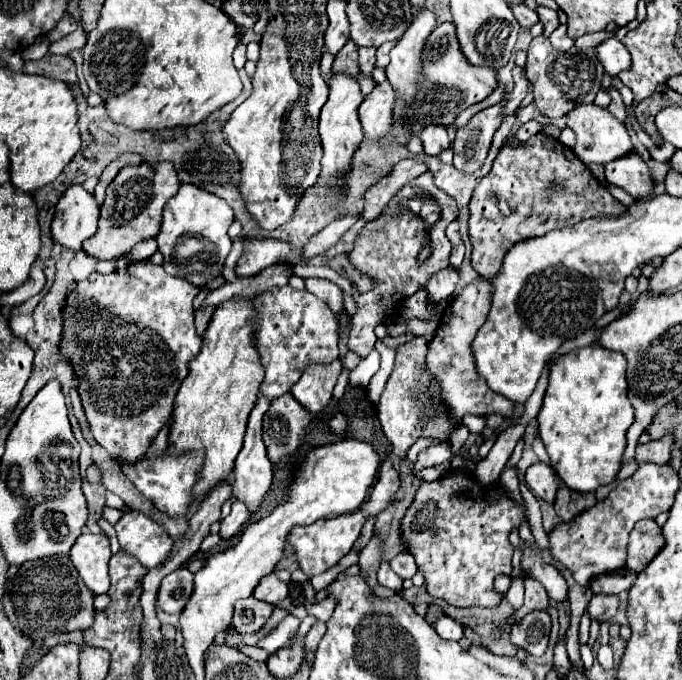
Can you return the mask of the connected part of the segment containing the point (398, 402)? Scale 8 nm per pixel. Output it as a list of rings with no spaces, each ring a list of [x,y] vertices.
[[[415,338],[403,346],[397,346],[395,356],[395,368],[387,380],[387,386],[381,394],[377,416],[383,428],[383,434],[387,436],[393,454],[401,460],[407,458],[407,450],[415,444],[417,438],[431,438],[437,442],[449,442],[449,436],[455,428],[459,428],[461,422],[447,424],[447,410],[443,410],[443,398],[439,398],[439,382],[433,380],[433,376],[427,372],[427,342],[425,338]]]

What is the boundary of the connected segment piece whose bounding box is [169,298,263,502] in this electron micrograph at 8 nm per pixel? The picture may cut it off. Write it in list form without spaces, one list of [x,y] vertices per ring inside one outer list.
[[[247,298],[247,300],[229,300],[229,302],[223,302],[223,304],[215,310],[213,320],[211,320],[211,324],[209,324],[209,328],[207,328],[207,332],[205,332],[205,336],[203,336],[201,352],[189,362],[189,374],[187,374],[187,378],[183,380],[183,384],[181,384],[181,388],[179,388],[179,392],[177,392],[177,398],[175,398],[175,408],[173,408],[173,414],[171,414],[171,420],[173,420],[173,422],[169,424],[169,454],[185,454],[185,452],[189,452],[189,450],[205,450],[205,462],[203,462],[203,468],[201,468],[201,472],[199,472],[199,484],[195,484],[195,498],[199,498],[199,502],[205,498],[207,490],[211,490],[211,486],[215,486],[215,482],[225,482],[225,480],[229,480],[231,470],[233,470],[233,462],[235,462],[235,458],[237,458],[237,454],[239,454],[239,450],[241,450],[241,446],[243,446],[243,434],[245,434],[247,418],[249,418],[249,414],[251,414],[251,410],[253,410],[253,406],[255,406],[255,402],[257,402],[257,398],[259,398],[259,384],[261,384],[261,380],[263,380],[263,366],[261,366],[261,360],[259,360],[259,354],[257,354],[255,346],[251,344],[251,342],[253,342],[253,328],[249,326],[249,318],[253,318],[253,316],[255,316],[255,314],[253,314],[253,306],[251,306],[251,300],[249,300],[249,298]]]

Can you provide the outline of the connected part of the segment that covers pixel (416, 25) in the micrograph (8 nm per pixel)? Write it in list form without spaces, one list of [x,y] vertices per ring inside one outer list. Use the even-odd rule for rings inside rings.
[[[421,10],[419,14],[415,14],[411,26],[397,42],[397,46],[391,50],[387,76],[399,96],[395,116],[401,120],[401,124],[407,106],[411,106],[417,94],[417,82],[421,78],[421,50],[433,28],[435,28],[435,14],[429,10]]]

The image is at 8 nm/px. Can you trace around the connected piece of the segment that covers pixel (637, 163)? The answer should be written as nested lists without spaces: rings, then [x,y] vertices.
[[[637,152],[609,162],[605,166],[605,178],[609,184],[623,188],[633,198],[645,198],[657,186],[657,180]]]

